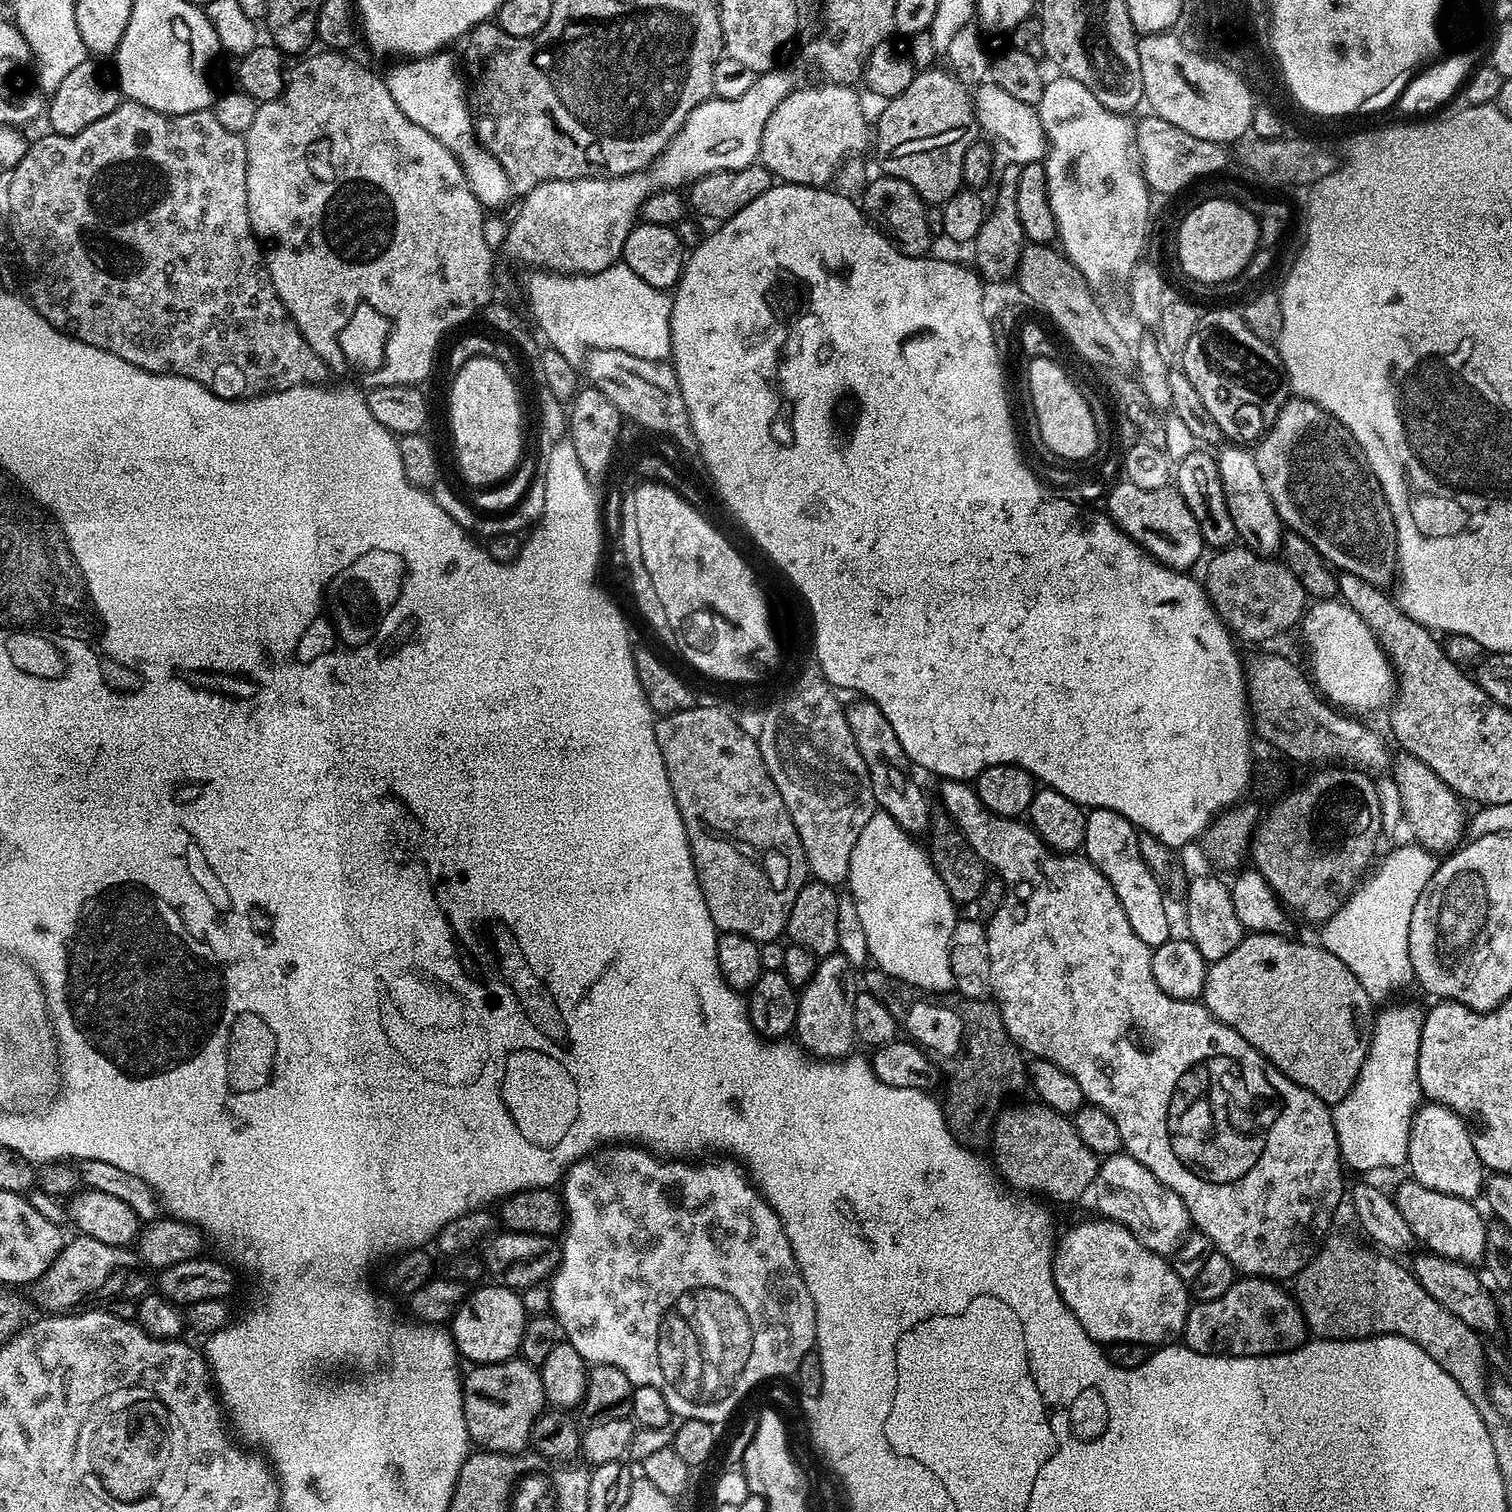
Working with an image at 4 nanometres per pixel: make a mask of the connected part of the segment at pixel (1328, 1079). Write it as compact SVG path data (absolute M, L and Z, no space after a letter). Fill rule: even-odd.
M1253 932L1245 935L1240 944L1234 946L1234 950L1230 950L1230 954L1226 954L1226 958L1213 960L1207 965L1202 1003L1210 1010L1210 1014L1214 1014L1214 1018L1218 1018L1223 1024L1230 1026L1238 1034L1242 1034L1242 1038L1246 1038L1246 1042L1250 1042L1250 1046L1254 1046L1254 1050L1263 1054L1279 1072L1289 1076L1298 1086L1310 1090L1324 1104L1335 1106L1338 1102L1342 1102L1342 1098L1346 1098L1346 1094L1350 1094L1350 1090L1362 1070L1362 1064L1372 1041L1374 1003L1363 990L1358 978L1330 950L1321 947L1316 942L1314 944L1299 944L1296 940L1287 940L1288 938L1287 935L1274 932Z

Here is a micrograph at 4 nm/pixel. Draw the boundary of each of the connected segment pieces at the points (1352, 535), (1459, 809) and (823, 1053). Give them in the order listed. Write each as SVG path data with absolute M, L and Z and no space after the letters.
M1289 398L1255 445L1254 455L1262 482L1266 482L1266 494L1270 494L1270 502L1274 502L1274 510L1278 510L1280 523L1287 531L1296 532L1310 542L1333 569L1366 578L1371 584L1388 586L1393 583L1398 569L1396 531L1390 506L1364 460L1364 453L1342 422L1314 402Z
M1407 754L1397 755L1393 759L1390 777L1397 784L1404 808L1403 819L1407 826L1412 827L1415 841L1437 854L1451 853L1466 836L1466 811L1461 797L1452 792L1450 786L1446 786L1446 782L1434 774L1434 770L1430 770L1426 762Z
M833 954L817 963L814 974L803 985L796 1002L794 1036L809 1056L833 1061L853 1051L852 1043L858 1040L854 1026L854 1006L858 992L852 989L852 975L852 963L845 956Z

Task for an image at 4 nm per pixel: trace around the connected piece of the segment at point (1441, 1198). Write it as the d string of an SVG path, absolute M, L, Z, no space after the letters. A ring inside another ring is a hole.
M1405 1178L1397 1186L1394 1201L1417 1241L1421 1245L1424 1243L1429 1253L1473 1266L1483 1261L1488 1224L1484 1220L1485 1213L1480 1213L1473 1201L1454 1198L1450 1194L1438 1194L1438 1190L1424 1188L1411 1178Z

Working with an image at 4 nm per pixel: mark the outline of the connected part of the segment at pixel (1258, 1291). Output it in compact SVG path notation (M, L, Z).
M1259 1276L1237 1279L1222 1298L1202 1300L1189 1307L1183 1343L1190 1350L1211 1356L1273 1356L1300 1348L1309 1339L1308 1324L1293 1293L1284 1288Z

